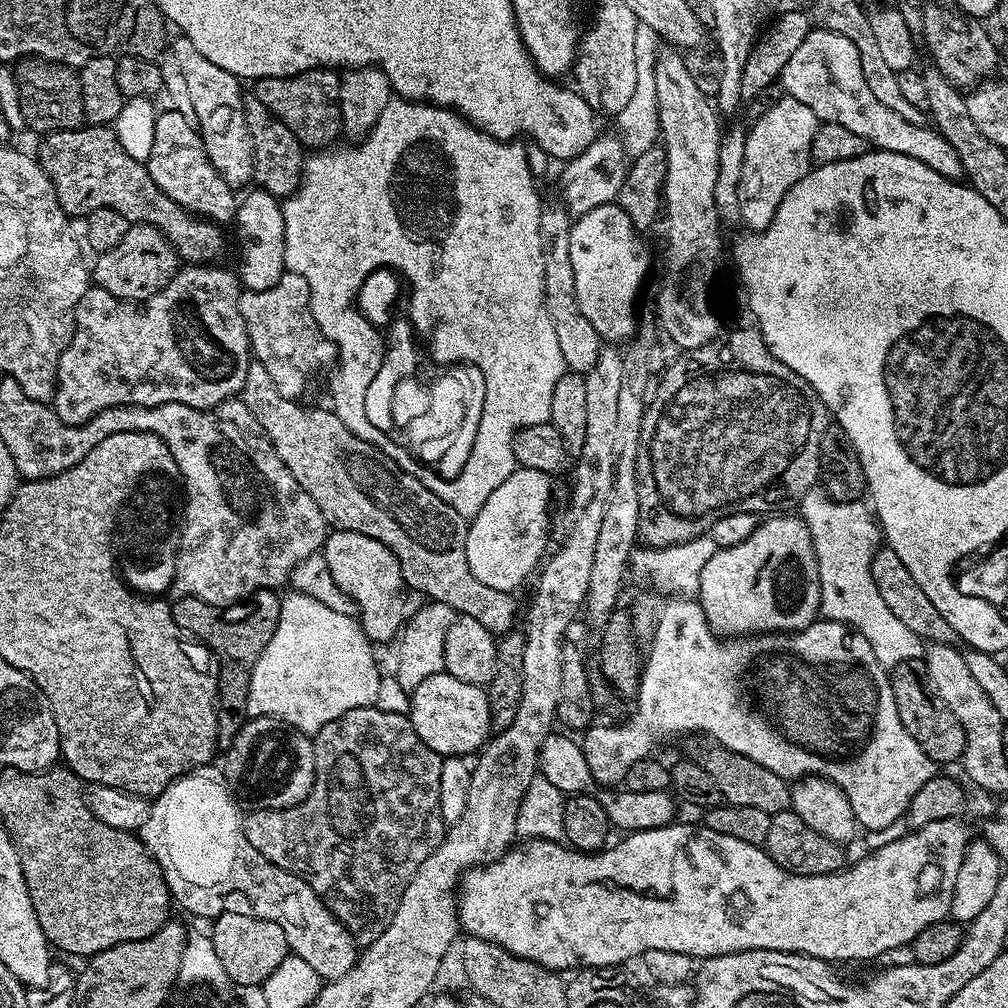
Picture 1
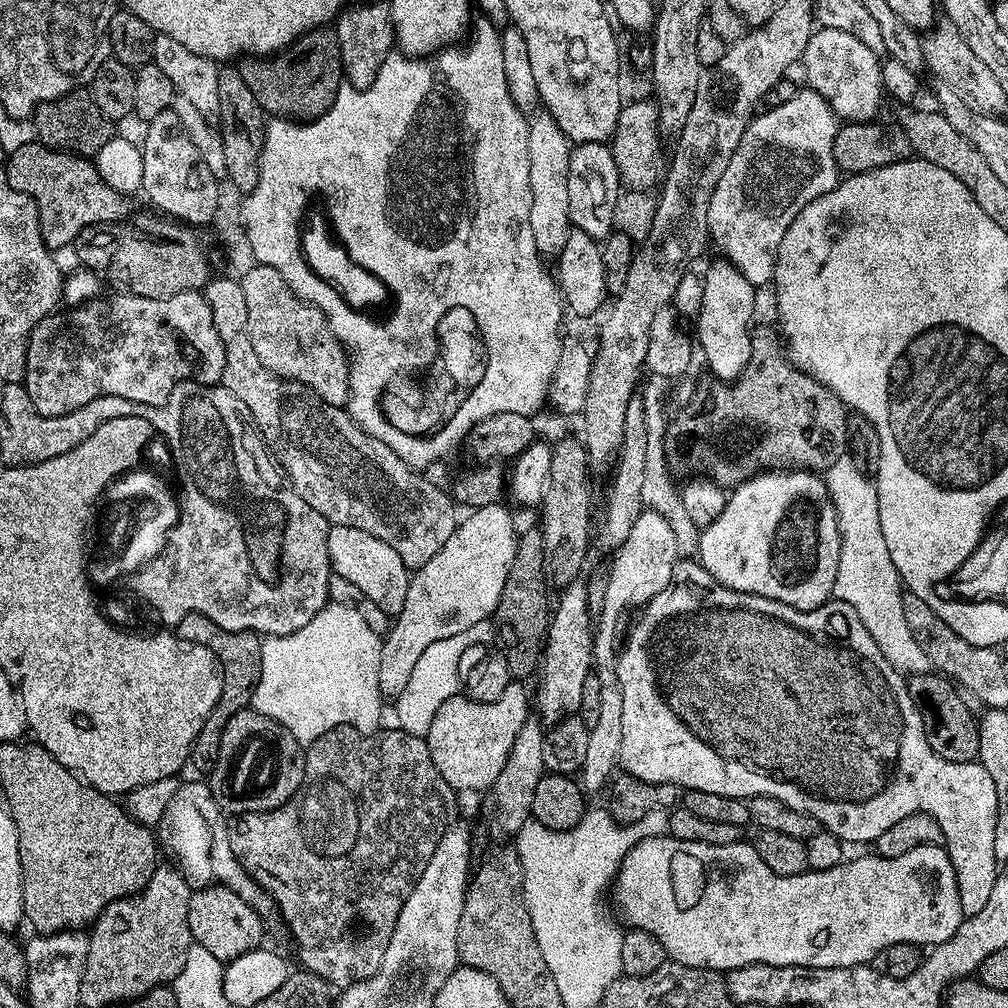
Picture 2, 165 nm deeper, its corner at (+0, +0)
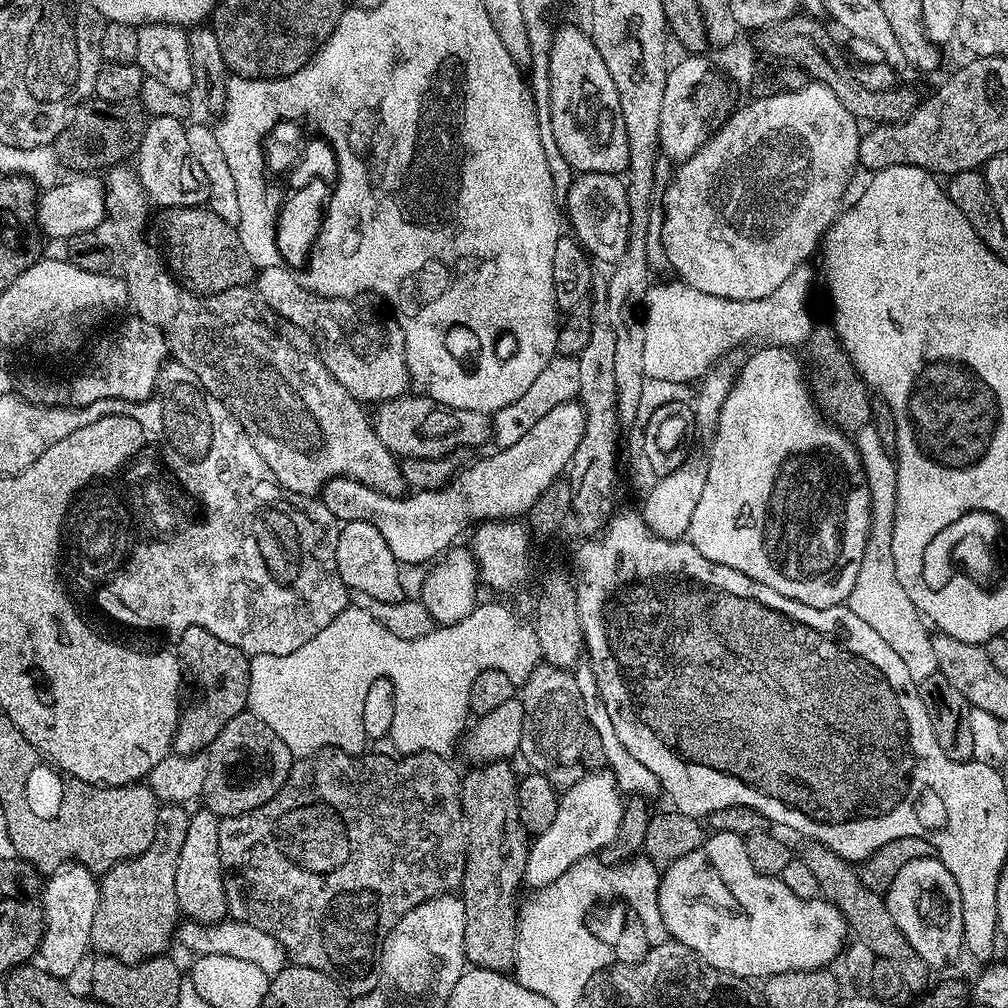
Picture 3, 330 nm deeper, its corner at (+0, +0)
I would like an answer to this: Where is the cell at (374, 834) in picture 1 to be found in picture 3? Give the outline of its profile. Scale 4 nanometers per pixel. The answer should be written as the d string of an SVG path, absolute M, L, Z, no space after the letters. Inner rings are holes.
M328 750L323 754L297 759L282 790L278 790L278 794L274 794L270 802L241 816L223 817L218 830L218 850L220 865L224 871L228 916L250 926L258 926L258 930L266 930L266 934L273 936L284 947L287 959L293 965L317 968L323 974L337 980L352 998L366 994L374 990L374 986L378 986L382 946L390 930L394 930L400 919L410 914L414 906L425 904L427 900L433 900L441 894L455 893L463 885L468 857L468 825L464 822L464 811L460 801L461 773L456 773L447 764L449 761L445 757L429 752L399 758L395 755L368 755L347 756L344 752Z

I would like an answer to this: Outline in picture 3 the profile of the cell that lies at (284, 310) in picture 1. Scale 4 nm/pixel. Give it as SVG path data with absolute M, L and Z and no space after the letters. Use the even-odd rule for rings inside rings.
M278 266L261 268L257 271L254 281L254 291L262 301L263 307L272 312L277 312L284 320L289 320L292 324L297 324L300 328L305 328L312 335L315 351L320 357L320 361L330 370L330 374L354 397L355 400L367 402L376 400L383 402L386 400L396 400L405 395L410 388L410 377L406 366L406 346L404 345L404 335L400 329L400 324L395 316L384 312L376 303L368 298L325 298L316 295L315 292L306 290L286 270Z

